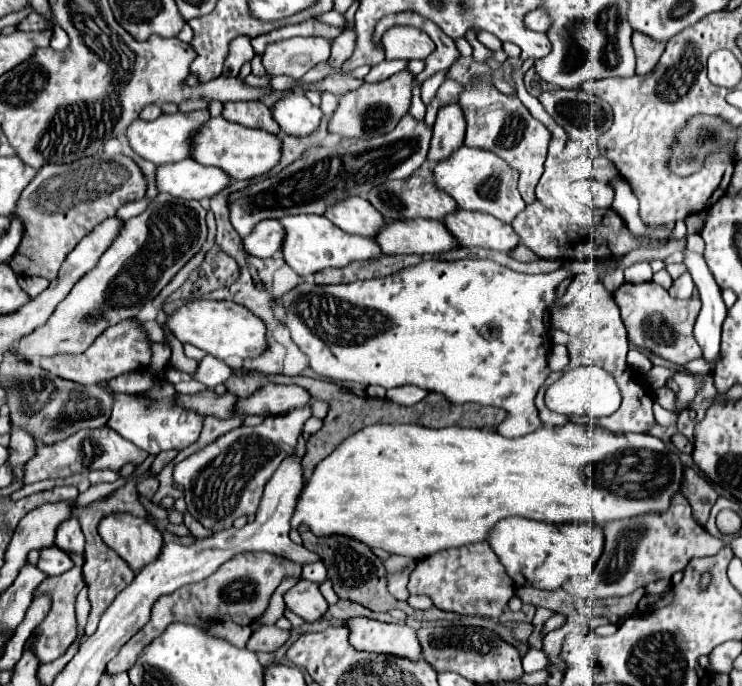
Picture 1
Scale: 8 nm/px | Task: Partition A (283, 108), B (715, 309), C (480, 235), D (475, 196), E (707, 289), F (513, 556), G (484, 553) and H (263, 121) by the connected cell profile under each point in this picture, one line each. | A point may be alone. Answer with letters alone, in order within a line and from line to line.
A
B E
C
D
F
G
H

